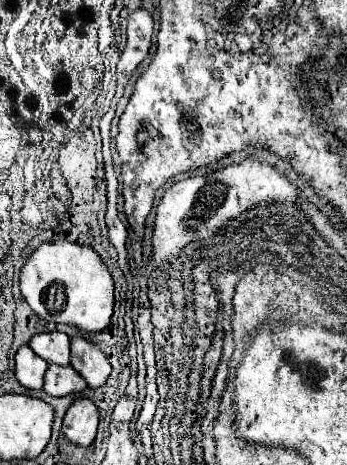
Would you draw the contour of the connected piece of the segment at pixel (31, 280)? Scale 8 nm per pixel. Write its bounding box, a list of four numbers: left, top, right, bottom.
[20,240,114,332]

